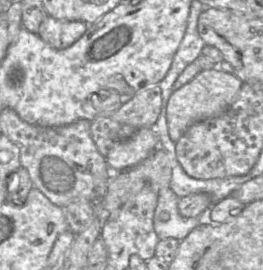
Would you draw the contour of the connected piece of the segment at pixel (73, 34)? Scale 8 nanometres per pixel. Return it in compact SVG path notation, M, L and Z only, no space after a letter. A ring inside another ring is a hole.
M51 16L45 18L37 35L55 49L65 49L73 45L86 32L89 25L81 21L58 20Z

